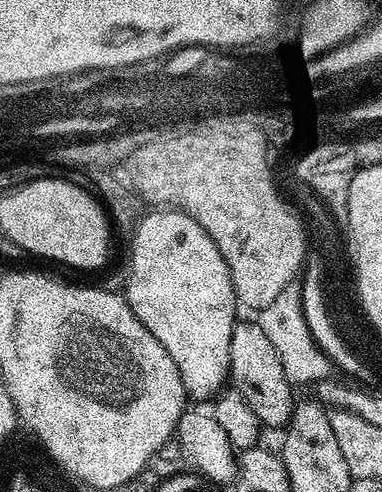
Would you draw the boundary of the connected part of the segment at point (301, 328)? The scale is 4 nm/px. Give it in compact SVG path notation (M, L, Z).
M293 283L282 290L273 304L263 307L256 314L255 322L261 325L265 337L269 338L278 356L281 357L282 368L285 369L287 380L292 383L292 386L299 387L307 384L310 386L332 376L333 364L315 342L306 323L302 293L298 284Z

